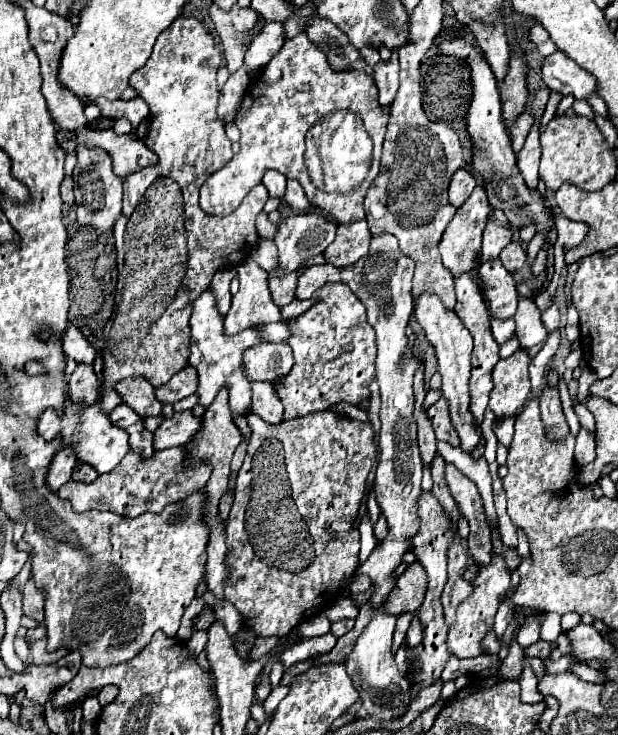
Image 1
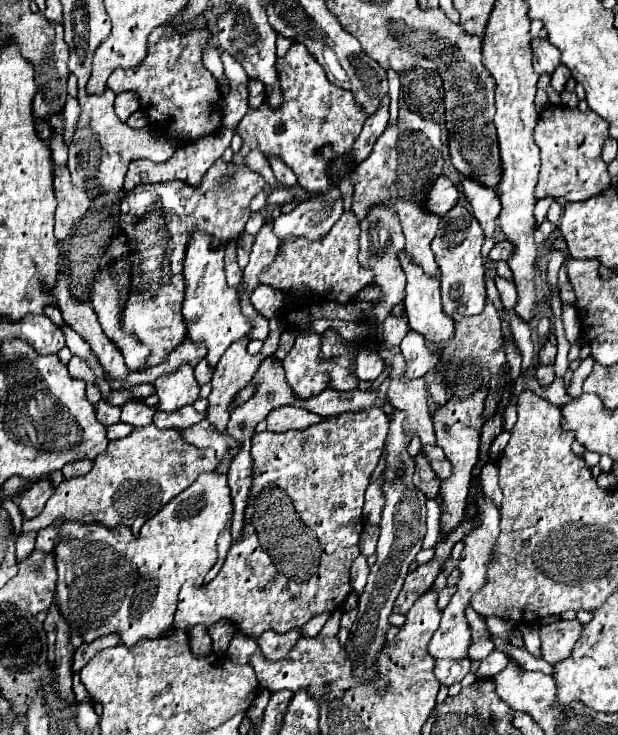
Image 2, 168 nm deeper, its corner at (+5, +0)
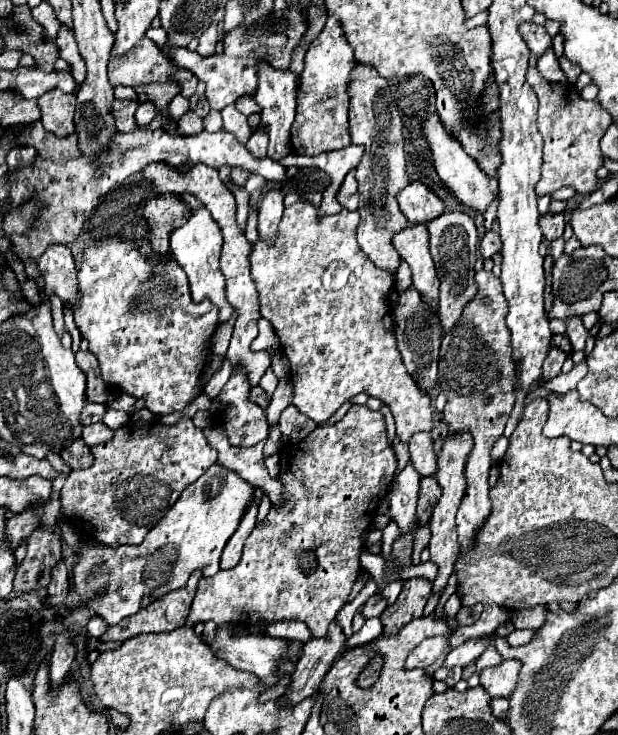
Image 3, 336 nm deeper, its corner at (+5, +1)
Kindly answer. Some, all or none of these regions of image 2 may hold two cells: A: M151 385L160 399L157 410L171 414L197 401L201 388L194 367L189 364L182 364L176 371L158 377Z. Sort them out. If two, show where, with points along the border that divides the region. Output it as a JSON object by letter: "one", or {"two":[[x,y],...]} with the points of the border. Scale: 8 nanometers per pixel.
{"A":"one"}

